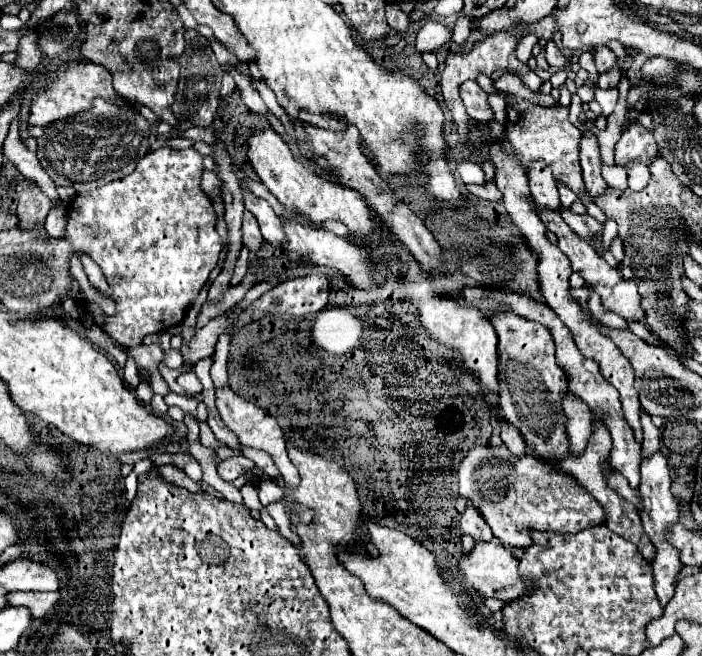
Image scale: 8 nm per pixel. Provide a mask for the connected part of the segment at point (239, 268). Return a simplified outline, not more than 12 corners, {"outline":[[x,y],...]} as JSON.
{"outline":[[244,246],[236,268],[230,286],[238,286],[248,272],[248,250]]}

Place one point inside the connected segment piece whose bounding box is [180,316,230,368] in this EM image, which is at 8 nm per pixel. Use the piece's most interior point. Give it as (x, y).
(202, 346)

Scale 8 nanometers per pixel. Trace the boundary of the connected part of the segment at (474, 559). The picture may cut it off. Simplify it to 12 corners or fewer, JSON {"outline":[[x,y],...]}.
{"outline":[[498,538],[460,560],[464,586],[518,600],[534,590]]}

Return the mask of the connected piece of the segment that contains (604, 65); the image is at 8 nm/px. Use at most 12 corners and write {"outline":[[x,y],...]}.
{"outline":[[606,46],[594,48],[598,72],[620,66],[616,54]]}

